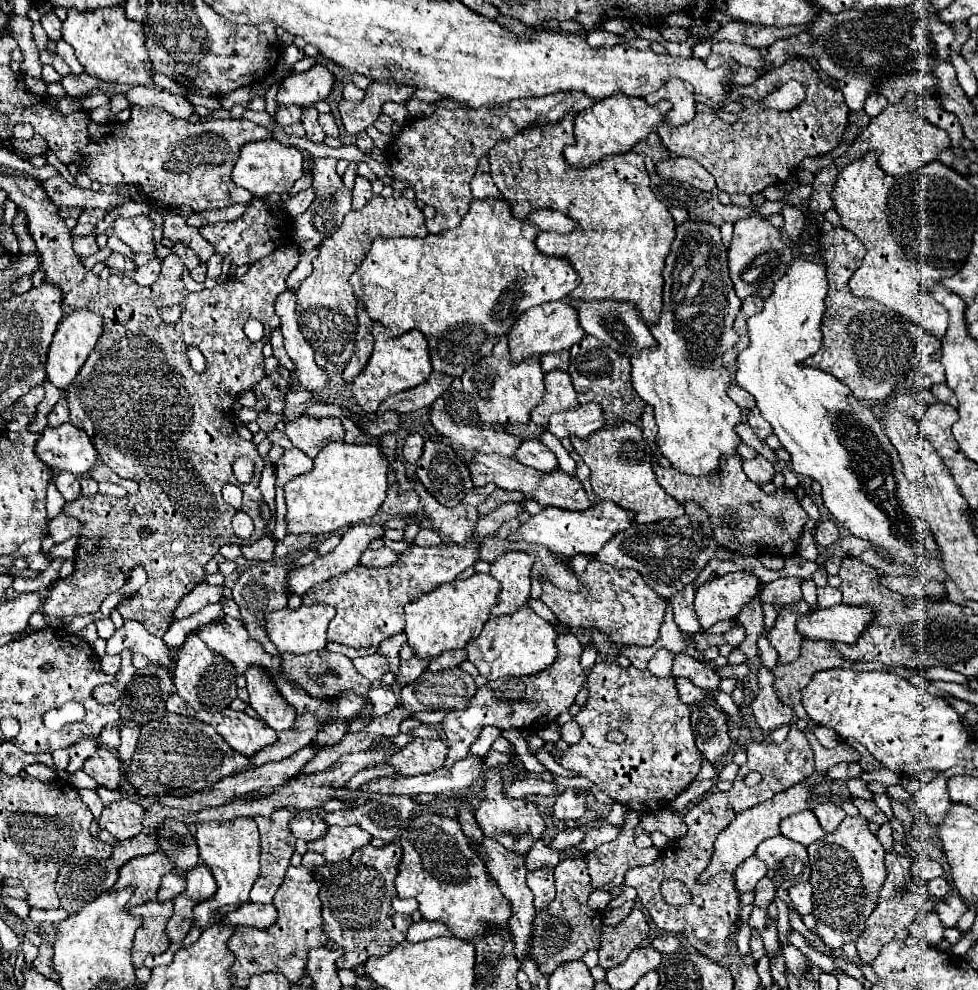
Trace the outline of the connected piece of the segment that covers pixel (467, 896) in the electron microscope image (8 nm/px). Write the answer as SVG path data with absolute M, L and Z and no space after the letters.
M421 814L409 820L399 834L403 848L401 864L397 866L395 888L399 898L417 898L419 912L425 920L443 922L455 938L475 940L491 928L501 928L509 922L511 904L501 894L485 872L483 862L467 846L461 824L455 818L439 814Z

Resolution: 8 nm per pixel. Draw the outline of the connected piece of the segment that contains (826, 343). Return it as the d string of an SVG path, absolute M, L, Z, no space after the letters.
M833 228L831 232L819 234L817 244L829 284L825 318L821 324L823 346L813 358L805 360L803 366L813 366L835 376L839 382L849 386L851 394L861 402L885 402L885 398L901 380L905 380L919 364L939 354L941 344L925 328L921 328L919 324L911 324L911 320L885 308L883 304L851 294L851 272L859 268L865 254L865 246L851 232Z

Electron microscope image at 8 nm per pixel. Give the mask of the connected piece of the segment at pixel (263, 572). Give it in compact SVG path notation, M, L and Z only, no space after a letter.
M259 562L257 566L249 566L235 582L233 586L233 600L241 608L243 624L249 632L249 636L257 642L263 642L267 648L271 644L269 636L265 636L265 610L275 610L275 608L285 608L289 600L289 592L285 592L285 576L287 570L283 566L271 564L271 562Z

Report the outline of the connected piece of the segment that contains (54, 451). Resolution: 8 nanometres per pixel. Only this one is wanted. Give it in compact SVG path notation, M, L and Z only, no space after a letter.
M73 424L45 428L41 440L35 444L35 454L55 472L71 472L81 476L97 462L97 452L91 438Z

